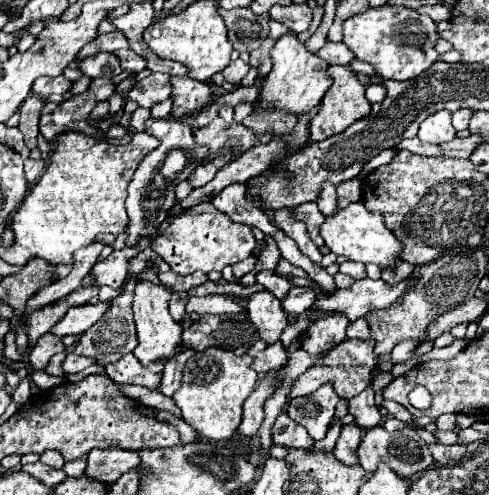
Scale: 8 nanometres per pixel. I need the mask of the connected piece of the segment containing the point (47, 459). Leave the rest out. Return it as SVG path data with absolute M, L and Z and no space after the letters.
M51 450L41 454L41 462L47 466L53 466L53 468L63 468L63 464L65 464L63 456L59 452L51 452Z

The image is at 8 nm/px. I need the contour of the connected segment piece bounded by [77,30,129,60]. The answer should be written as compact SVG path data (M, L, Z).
M115 30L111 34L101 34L95 38L95 42L89 42L87 46L83 46L83 50L79 50L77 58L85 60L87 56L93 56L99 52L115 52L119 48L129 48L129 42L119 30Z

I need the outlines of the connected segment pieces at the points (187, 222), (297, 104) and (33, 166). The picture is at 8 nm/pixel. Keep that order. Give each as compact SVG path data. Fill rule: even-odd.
M203 202L171 216L169 226L159 234L159 238L153 238L151 248L179 274L193 274L195 270L209 274L211 270L223 270L225 266L249 258L255 248L255 238L249 226L231 222L211 202Z
M291 30L275 42L275 46L271 50L271 60L273 60L273 70L267 76L267 82L263 84L261 102L257 104L259 108L269 108L269 110L283 108L293 116L305 114L321 102L321 98L329 90L329 86L333 84L331 76L327 72L329 64L325 60L321 60L315 52L309 52L305 48L305 44L301 44L297 40L297 34Z
M27 158L25 160L25 176L27 176L27 180L31 184L35 184L39 180L43 168L45 168L45 162L43 160L31 160L31 158Z

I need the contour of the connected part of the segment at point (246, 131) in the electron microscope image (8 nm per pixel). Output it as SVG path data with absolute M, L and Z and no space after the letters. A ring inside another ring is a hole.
M215 118L209 126L195 130L195 138L199 144L207 144L211 156L215 156L211 162L195 168L189 178L191 186L203 186L203 182L209 182L209 178L215 176L215 170L219 170L223 162L231 162L231 158L237 158L255 144L271 142L273 132L255 132L243 124Z

